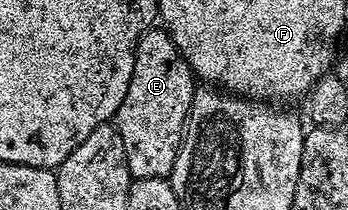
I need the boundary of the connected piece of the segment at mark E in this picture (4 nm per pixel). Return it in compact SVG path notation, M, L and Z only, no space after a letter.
M150 26L137 43L131 86L127 86L123 106L119 106L115 117L115 127L119 138L123 138L123 150L127 154L127 166L133 180L164 180L173 173L194 91L194 74L175 42L164 28Z

